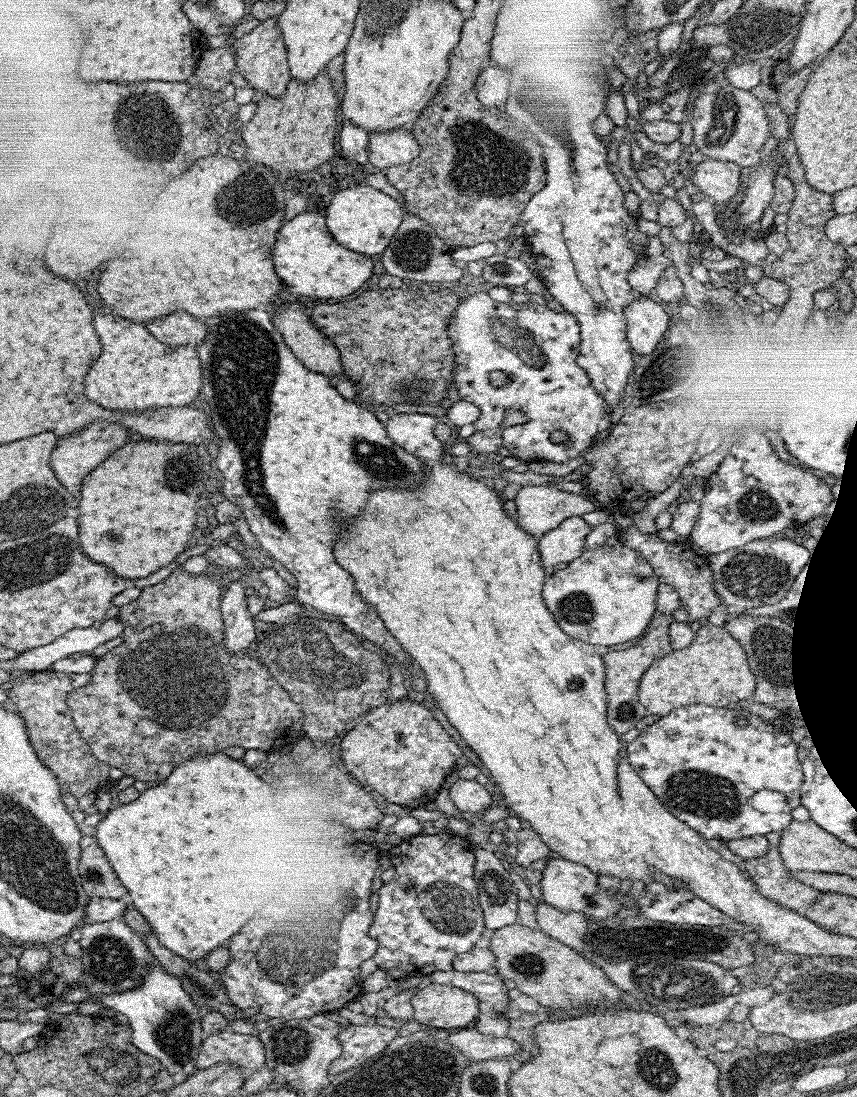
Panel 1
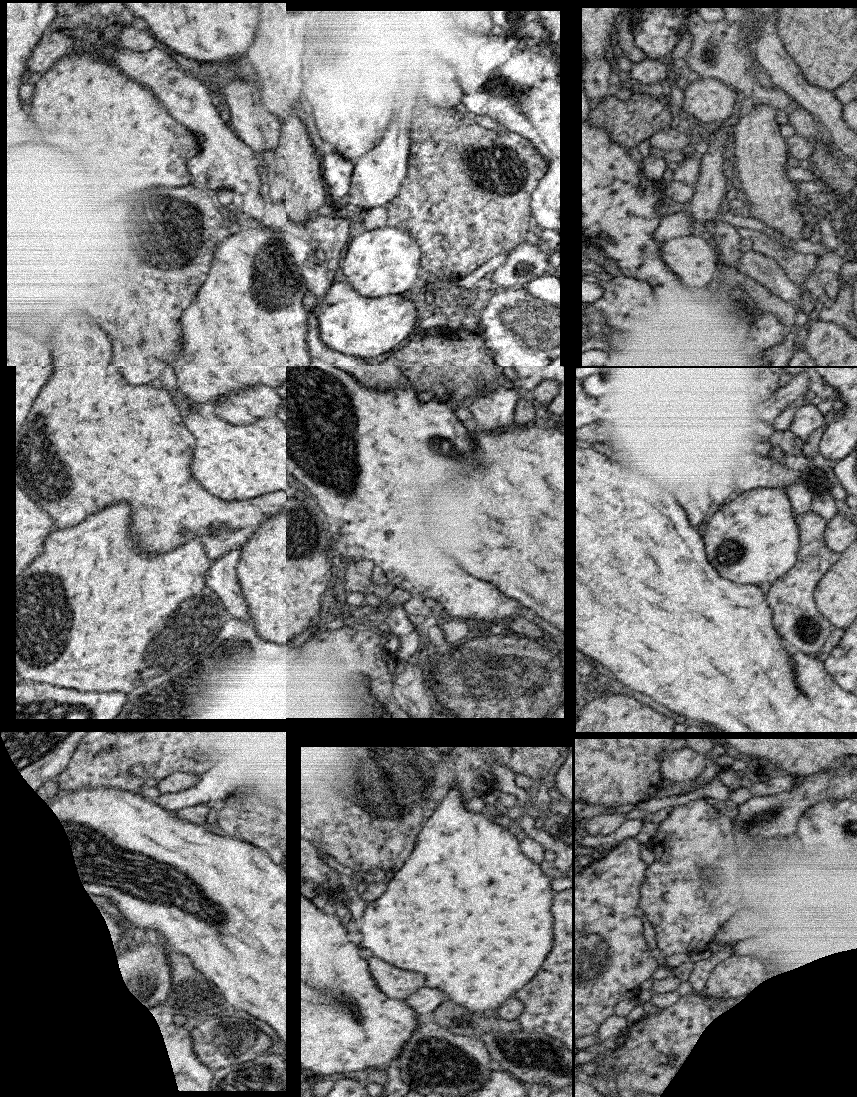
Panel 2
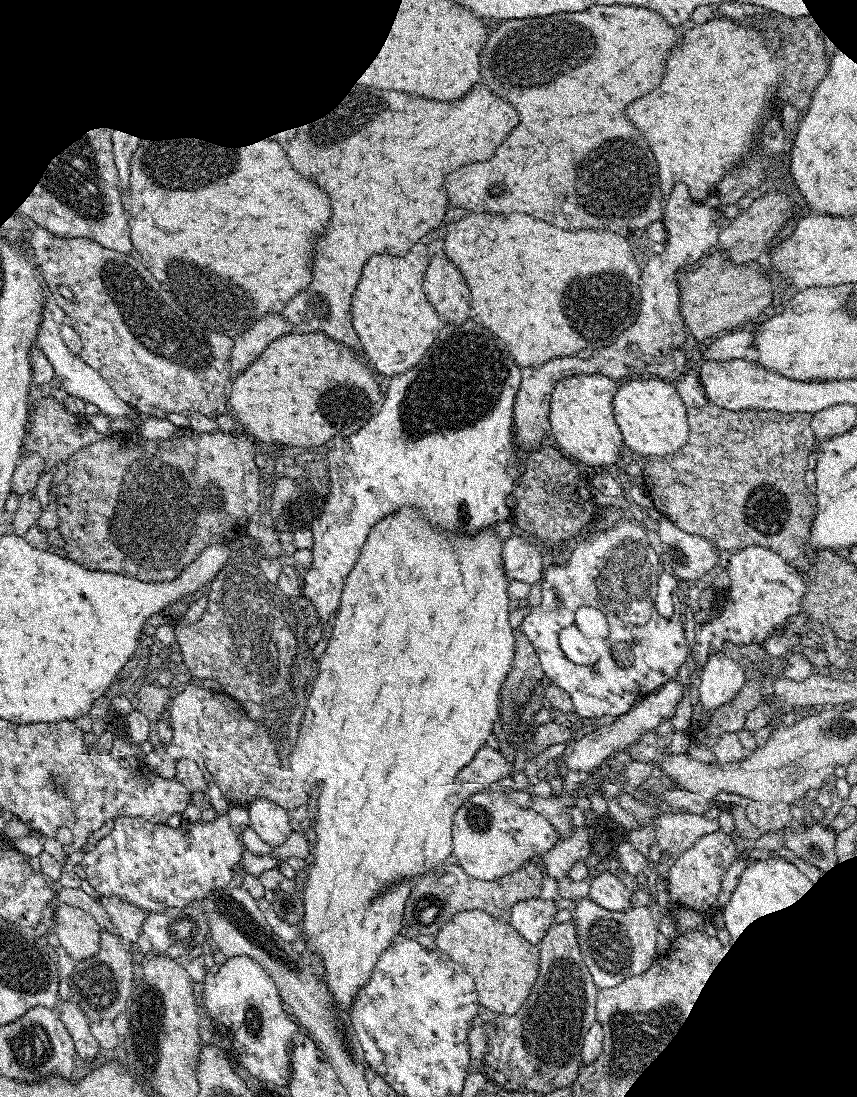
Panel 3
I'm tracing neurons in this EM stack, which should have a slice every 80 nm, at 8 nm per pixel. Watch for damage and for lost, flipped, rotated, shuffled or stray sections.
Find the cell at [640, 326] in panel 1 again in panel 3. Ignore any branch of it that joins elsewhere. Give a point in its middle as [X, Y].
[721, 676]

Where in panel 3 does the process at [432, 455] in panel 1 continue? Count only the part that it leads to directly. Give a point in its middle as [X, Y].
[522, 560]

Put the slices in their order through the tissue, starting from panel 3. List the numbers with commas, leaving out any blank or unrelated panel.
3, 2, 1

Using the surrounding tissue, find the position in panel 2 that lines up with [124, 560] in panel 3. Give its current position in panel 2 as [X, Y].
[411, 811]

